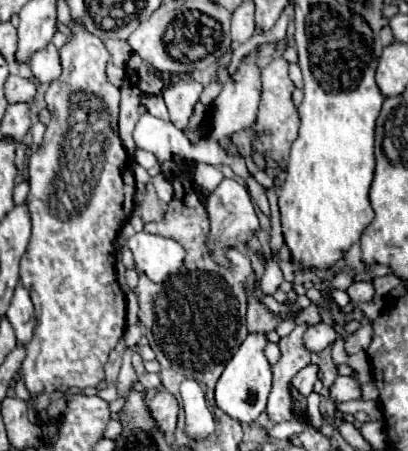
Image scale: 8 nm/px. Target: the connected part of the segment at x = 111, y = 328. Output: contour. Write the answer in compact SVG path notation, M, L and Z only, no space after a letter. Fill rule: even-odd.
M69 20L69 42L59 50L63 72L45 92L47 108L53 120L47 124L45 138L37 152L29 156L29 196L33 234L25 256L21 258L21 284L29 290L37 328L27 344L27 356L21 366L21 378L33 402L37 420L43 420L51 394L63 388L97 386L105 374L103 366L109 352L117 346L125 332L125 294L115 276L115 240L121 226L129 220L135 206L135 178L129 156L117 134L119 88L105 74L109 52L105 44L87 32L77 20Z

